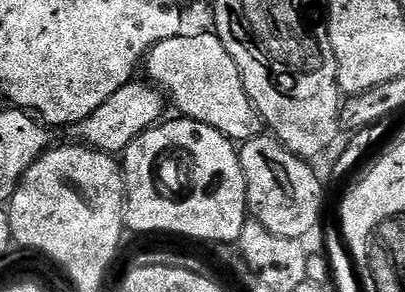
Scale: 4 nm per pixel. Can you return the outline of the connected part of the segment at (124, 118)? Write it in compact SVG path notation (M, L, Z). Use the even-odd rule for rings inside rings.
M133 82L122 86L118 94L110 94L110 98L106 98L106 102L102 102L102 106L98 106L98 110L90 114L90 118L82 118L82 122L67 129L67 139L83 147L93 148L95 152L122 154L130 146L130 142L144 135L149 128L157 127L165 115L165 97L151 83L143 83Z

